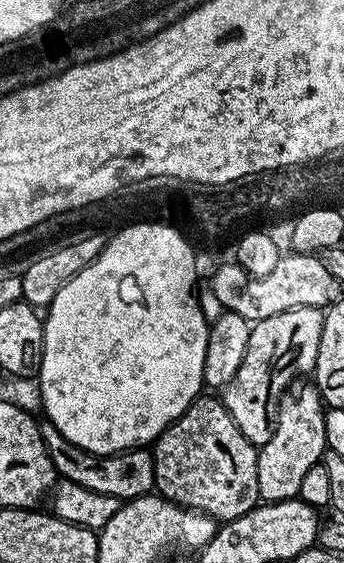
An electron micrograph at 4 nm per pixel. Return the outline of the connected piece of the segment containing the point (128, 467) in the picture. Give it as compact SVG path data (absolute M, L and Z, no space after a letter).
M41 422L40 432L50 461L60 479L74 481L74 485L82 485L82 489L94 489L94 493L106 493L106 497L118 497L121 501L153 494L156 482L151 450L137 449L120 451L117 455L92 455L86 449L78 449L78 445L66 441L66 437L62 437L62 433L58 433L58 429L54 429L50 422Z

